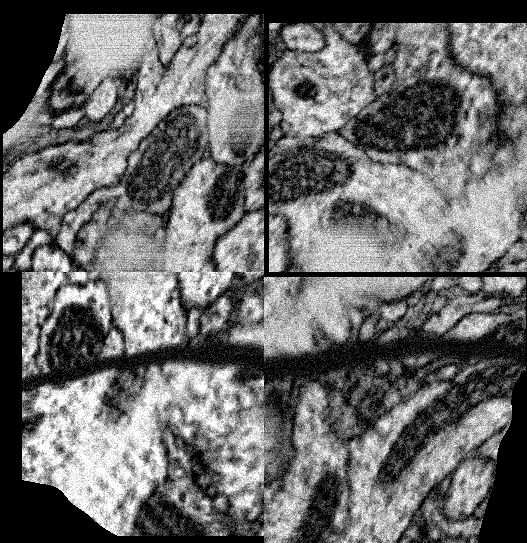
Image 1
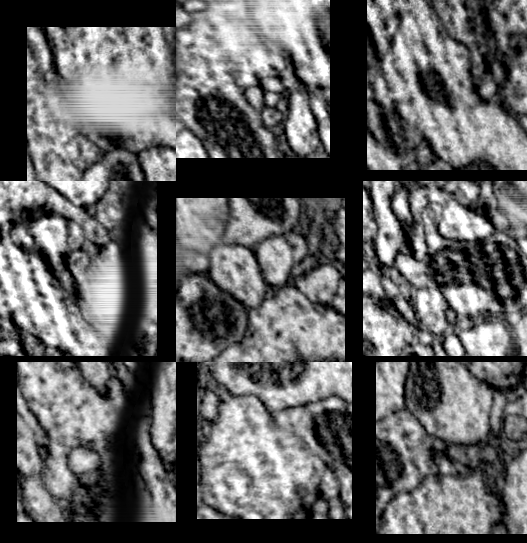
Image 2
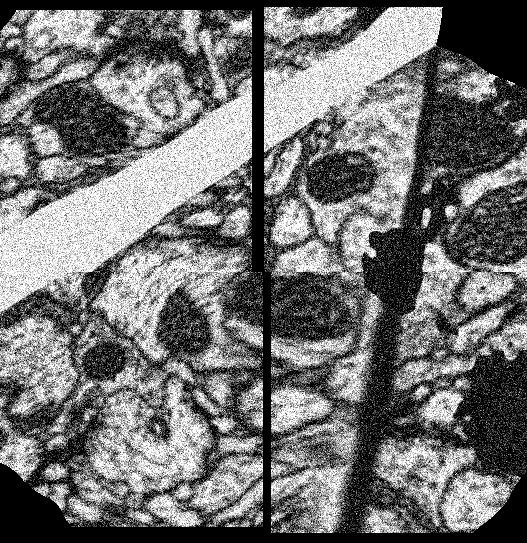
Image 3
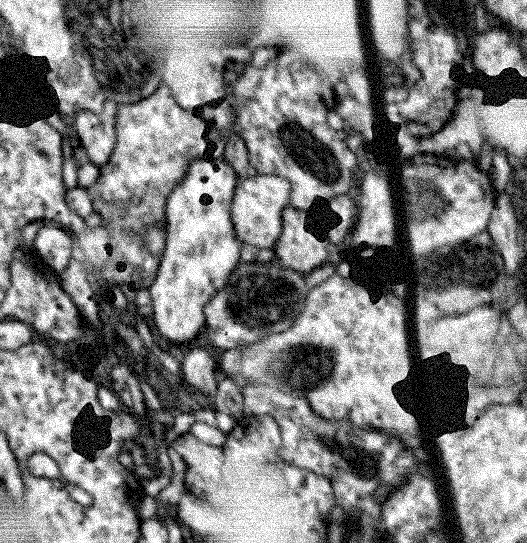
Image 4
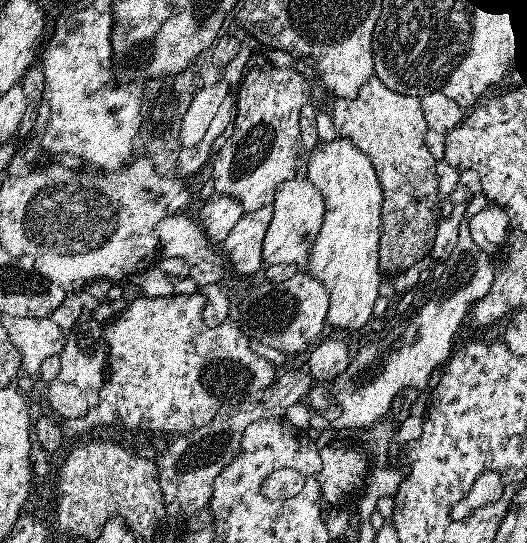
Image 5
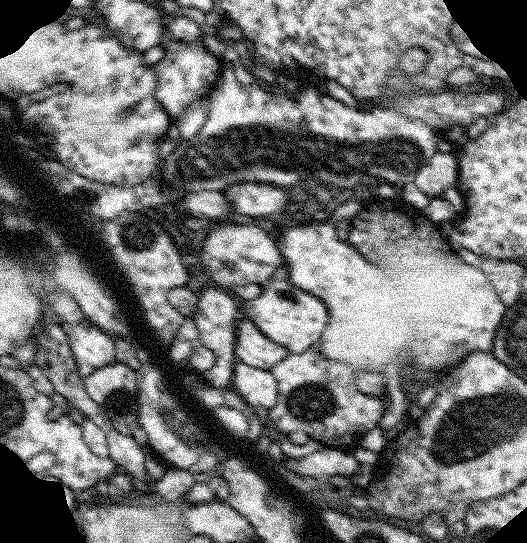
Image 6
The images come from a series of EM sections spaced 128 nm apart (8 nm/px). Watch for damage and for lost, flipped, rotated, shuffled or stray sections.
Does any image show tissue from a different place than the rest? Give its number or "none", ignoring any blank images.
none

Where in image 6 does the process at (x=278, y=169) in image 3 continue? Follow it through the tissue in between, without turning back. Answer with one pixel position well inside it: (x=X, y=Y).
(x=213, y=317)

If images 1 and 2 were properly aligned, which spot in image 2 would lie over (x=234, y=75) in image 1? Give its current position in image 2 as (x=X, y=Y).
(x=171, y=452)

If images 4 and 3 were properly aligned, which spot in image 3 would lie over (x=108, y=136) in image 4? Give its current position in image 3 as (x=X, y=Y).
(x=476, y=277)

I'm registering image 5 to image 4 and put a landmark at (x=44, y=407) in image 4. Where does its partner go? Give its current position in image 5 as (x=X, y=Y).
(x=489, y=417)

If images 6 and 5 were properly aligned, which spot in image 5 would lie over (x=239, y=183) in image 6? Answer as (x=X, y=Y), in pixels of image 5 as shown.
(x=336, y=366)

